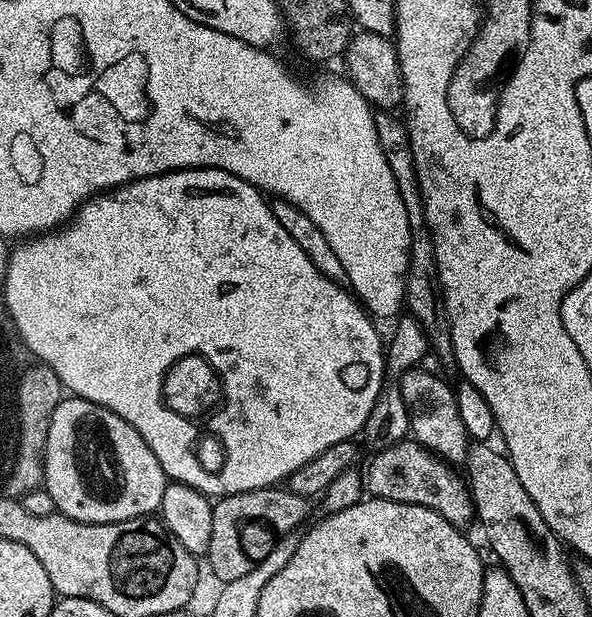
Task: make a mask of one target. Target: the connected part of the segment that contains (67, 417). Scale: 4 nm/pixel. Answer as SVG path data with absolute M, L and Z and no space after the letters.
M75 396L61 398L58 408L54 408L54 416L50 420L50 432L46 436L43 485L43 489L48 490L50 496L54 496L54 504L59 513L79 522L121 522L122 520L130 520L141 516L152 516L159 511L162 504L162 492L167 488L168 483L169 479L165 475L162 464L158 464L158 456L154 456L154 452L150 452L146 440L142 440L142 436L138 436L136 429L130 424L126 424L126 420L122 420L122 416L118 416L93 402L87 402L84 398Z

